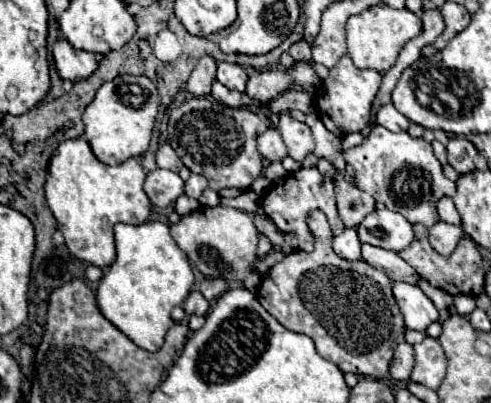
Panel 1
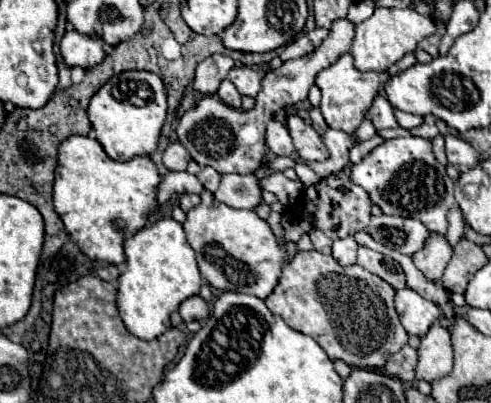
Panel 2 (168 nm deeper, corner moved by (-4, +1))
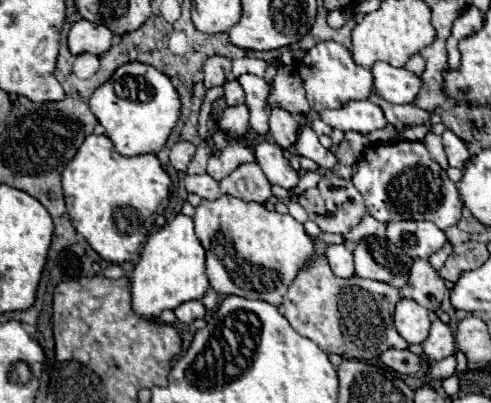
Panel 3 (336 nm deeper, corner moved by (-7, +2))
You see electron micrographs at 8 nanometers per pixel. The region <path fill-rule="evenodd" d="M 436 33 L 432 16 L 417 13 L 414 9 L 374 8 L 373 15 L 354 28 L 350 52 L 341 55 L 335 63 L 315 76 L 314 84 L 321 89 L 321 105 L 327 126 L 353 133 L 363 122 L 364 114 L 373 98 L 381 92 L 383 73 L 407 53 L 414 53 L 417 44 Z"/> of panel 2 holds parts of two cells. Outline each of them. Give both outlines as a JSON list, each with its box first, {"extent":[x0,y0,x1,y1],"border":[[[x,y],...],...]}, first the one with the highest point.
[{"extent":[350,8,436,75],"border":[[[374,8],[373,15],[354,28],[354,38],[350,53],[355,69],[359,71],[376,71],[383,75],[394,63],[407,53],[414,53],[417,44],[436,33],[432,16],[417,13],[414,9]]]},{"extent":[314,52,383,133],"border":[[[350,52],[341,55],[335,63],[315,76],[314,84],[321,89],[321,105],[318,107],[323,114],[327,126],[331,129],[353,133],[363,122],[364,114],[373,98],[381,92],[383,75],[376,71],[362,72],[355,69],[354,60]]]}]

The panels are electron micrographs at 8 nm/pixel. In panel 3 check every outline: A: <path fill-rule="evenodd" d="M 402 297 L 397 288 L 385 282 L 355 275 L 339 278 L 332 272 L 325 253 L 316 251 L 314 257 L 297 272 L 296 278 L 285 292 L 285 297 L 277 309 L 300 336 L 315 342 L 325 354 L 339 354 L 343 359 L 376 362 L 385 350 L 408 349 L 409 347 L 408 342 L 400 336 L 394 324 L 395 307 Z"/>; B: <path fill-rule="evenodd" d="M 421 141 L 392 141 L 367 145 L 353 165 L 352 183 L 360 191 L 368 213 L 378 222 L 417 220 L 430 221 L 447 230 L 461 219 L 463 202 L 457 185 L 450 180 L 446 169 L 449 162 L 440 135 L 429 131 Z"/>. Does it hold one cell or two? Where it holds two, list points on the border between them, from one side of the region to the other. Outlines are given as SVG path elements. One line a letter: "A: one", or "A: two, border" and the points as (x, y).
A: one
B: two, border (421, 140), (429, 155), (445, 170)

